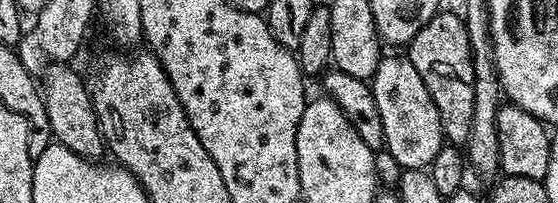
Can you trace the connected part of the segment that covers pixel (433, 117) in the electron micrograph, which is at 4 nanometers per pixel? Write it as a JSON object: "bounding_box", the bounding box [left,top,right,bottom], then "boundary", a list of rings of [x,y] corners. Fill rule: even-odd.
{"bounding_box":[371,54,443,171],"boundary":[[[386,54],[375,69],[371,80],[375,105],[379,105],[379,118],[383,121],[384,150],[398,163],[398,168],[419,171],[435,161],[435,153],[443,146],[439,109],[423,85],[423,77],[415,65],[404,55]]]}

